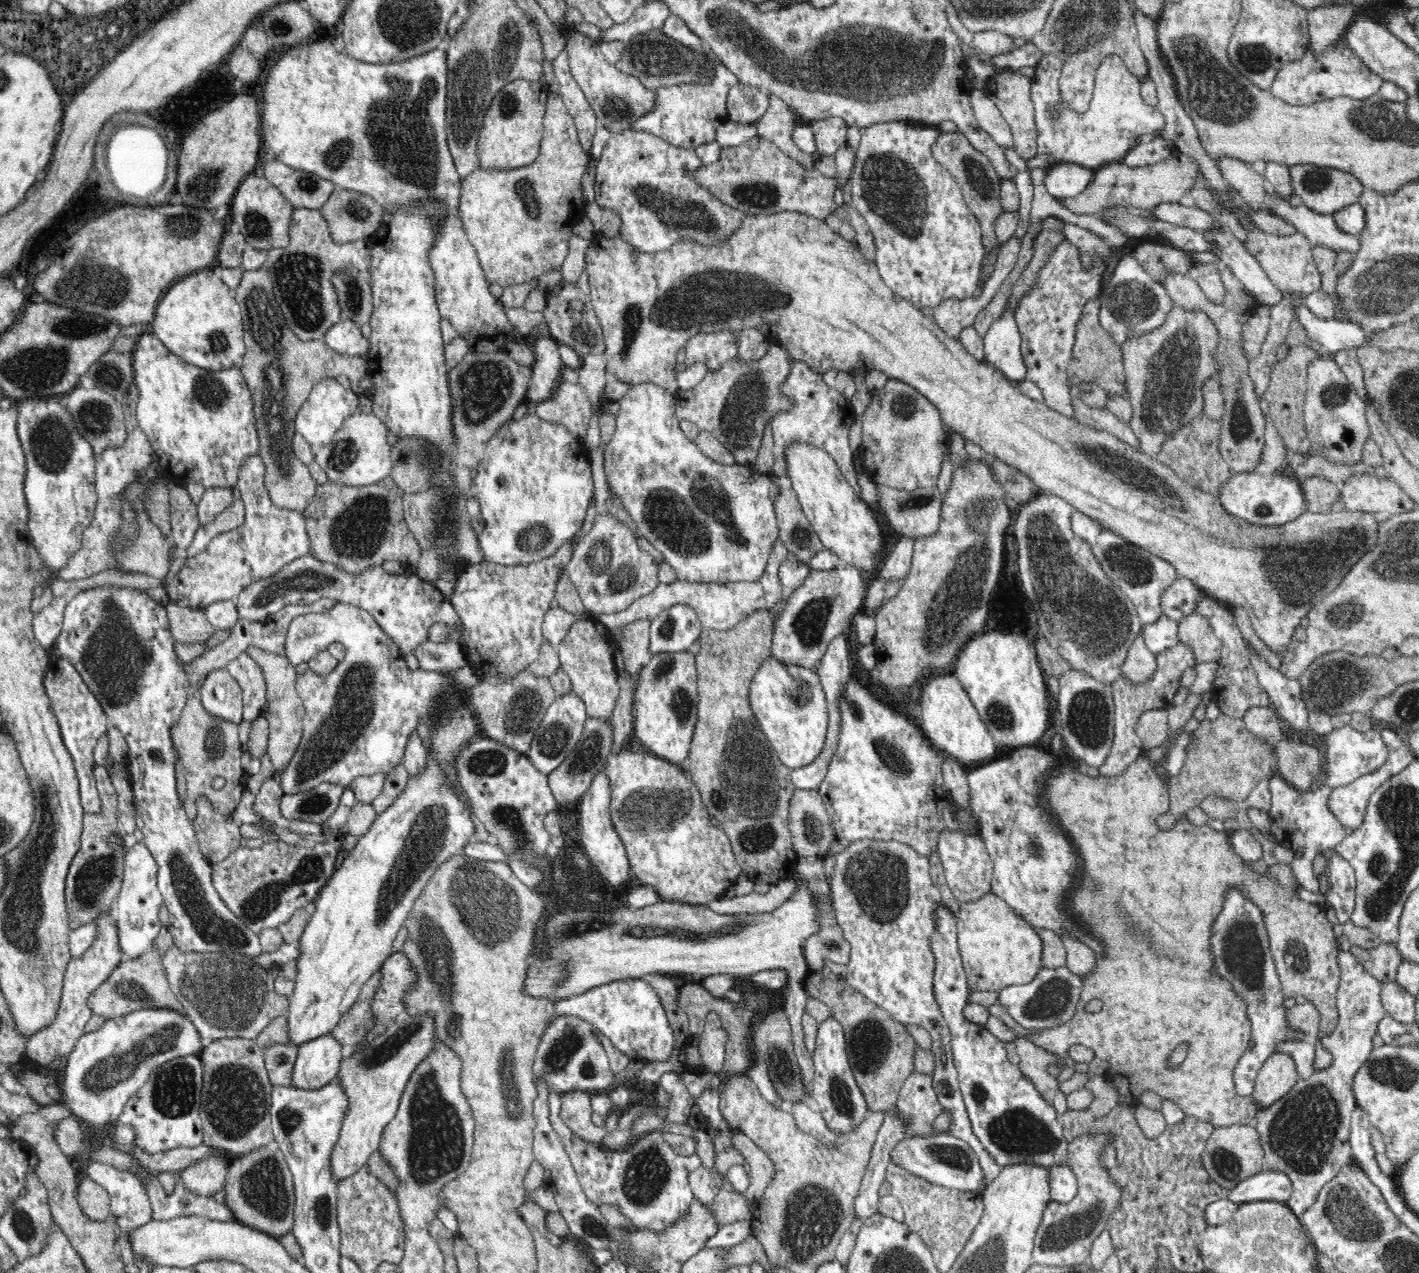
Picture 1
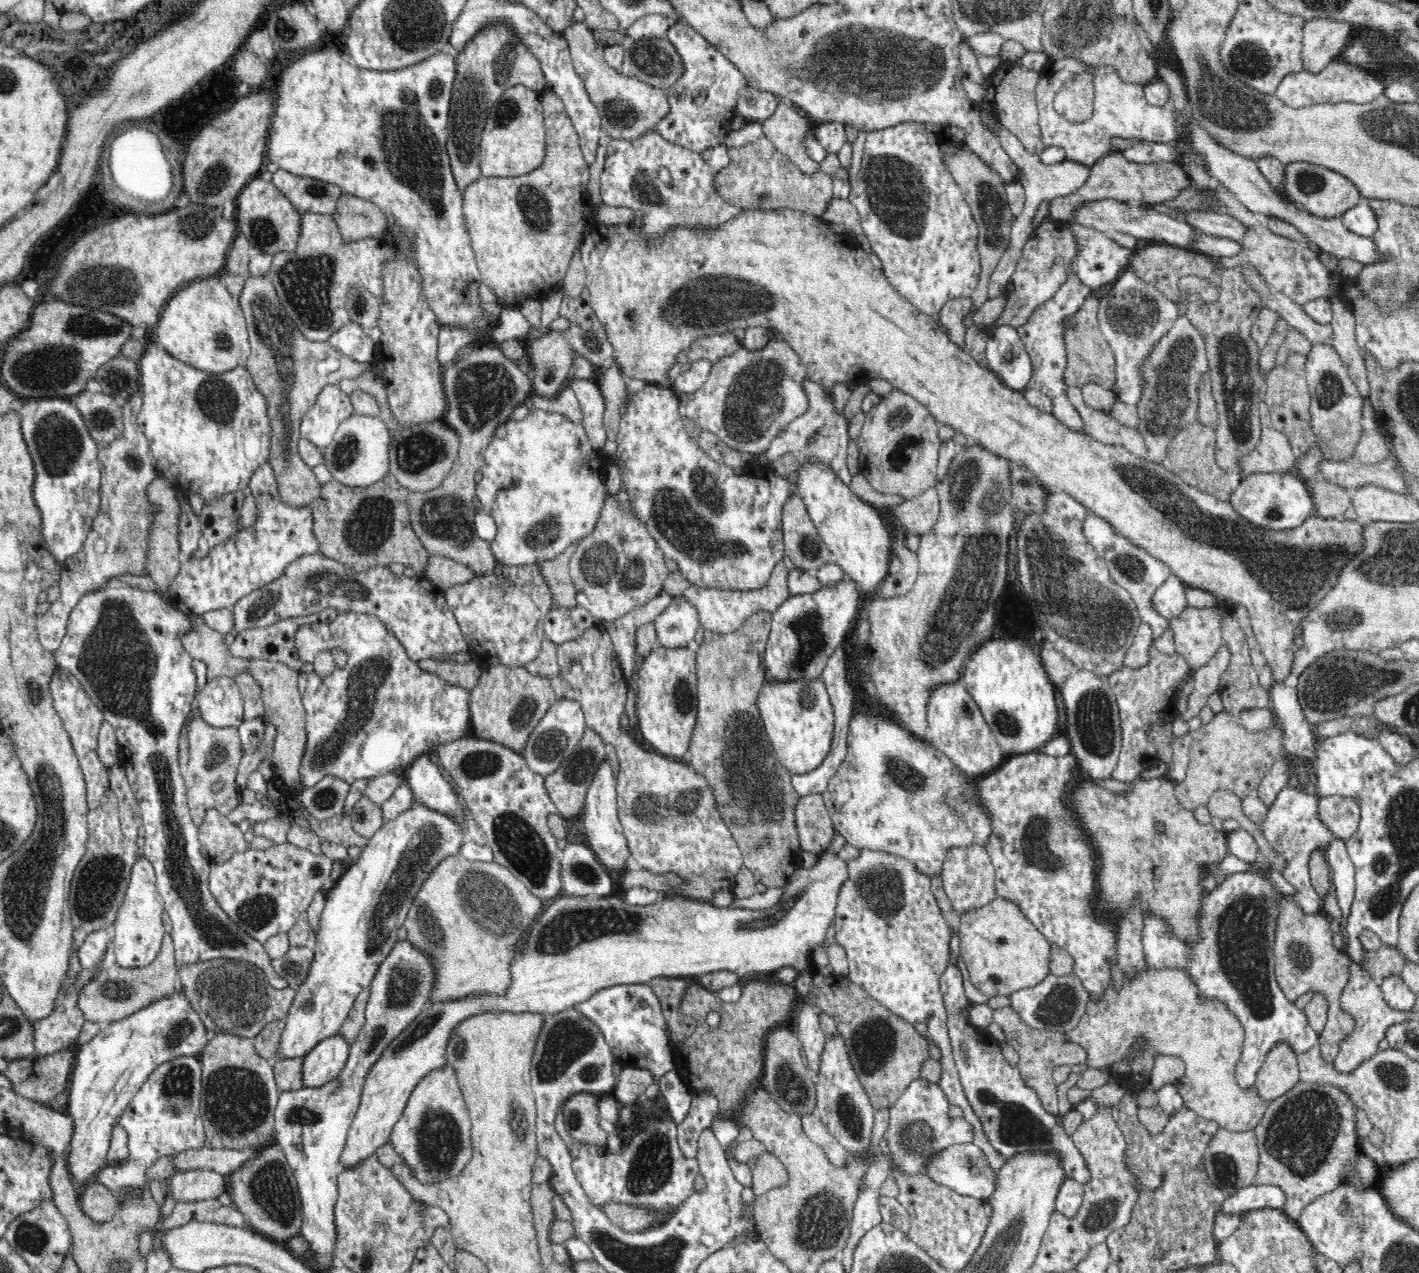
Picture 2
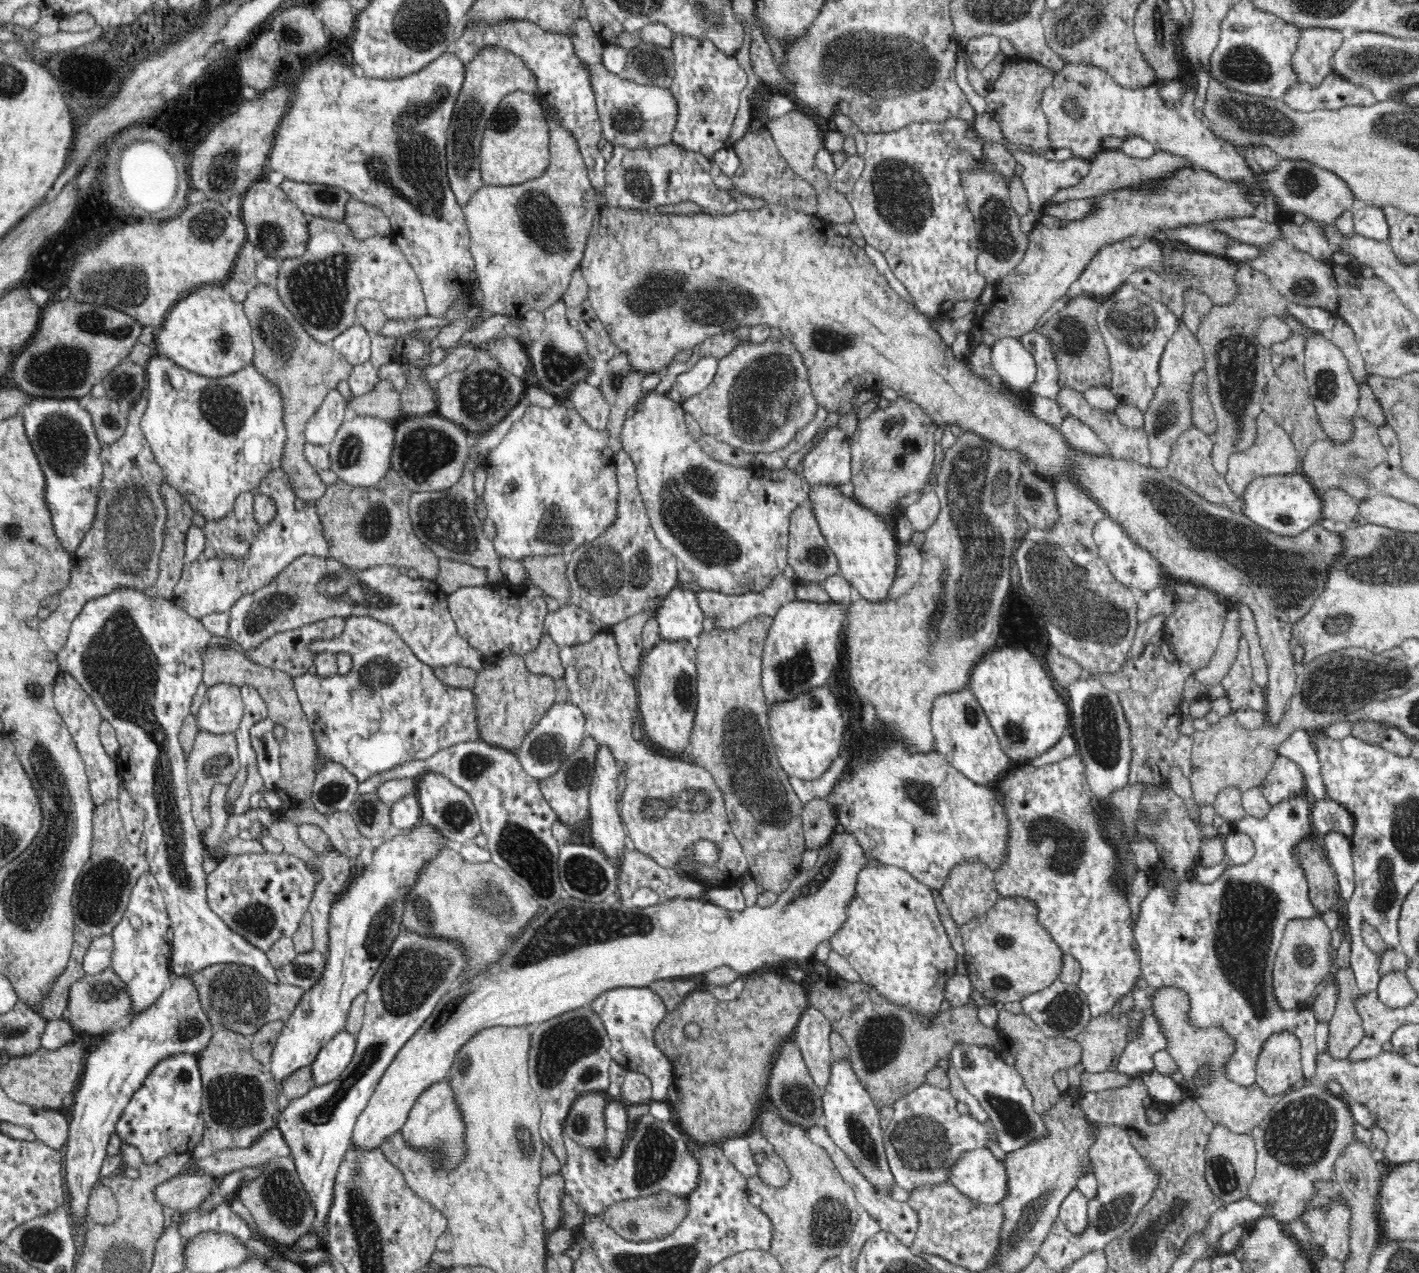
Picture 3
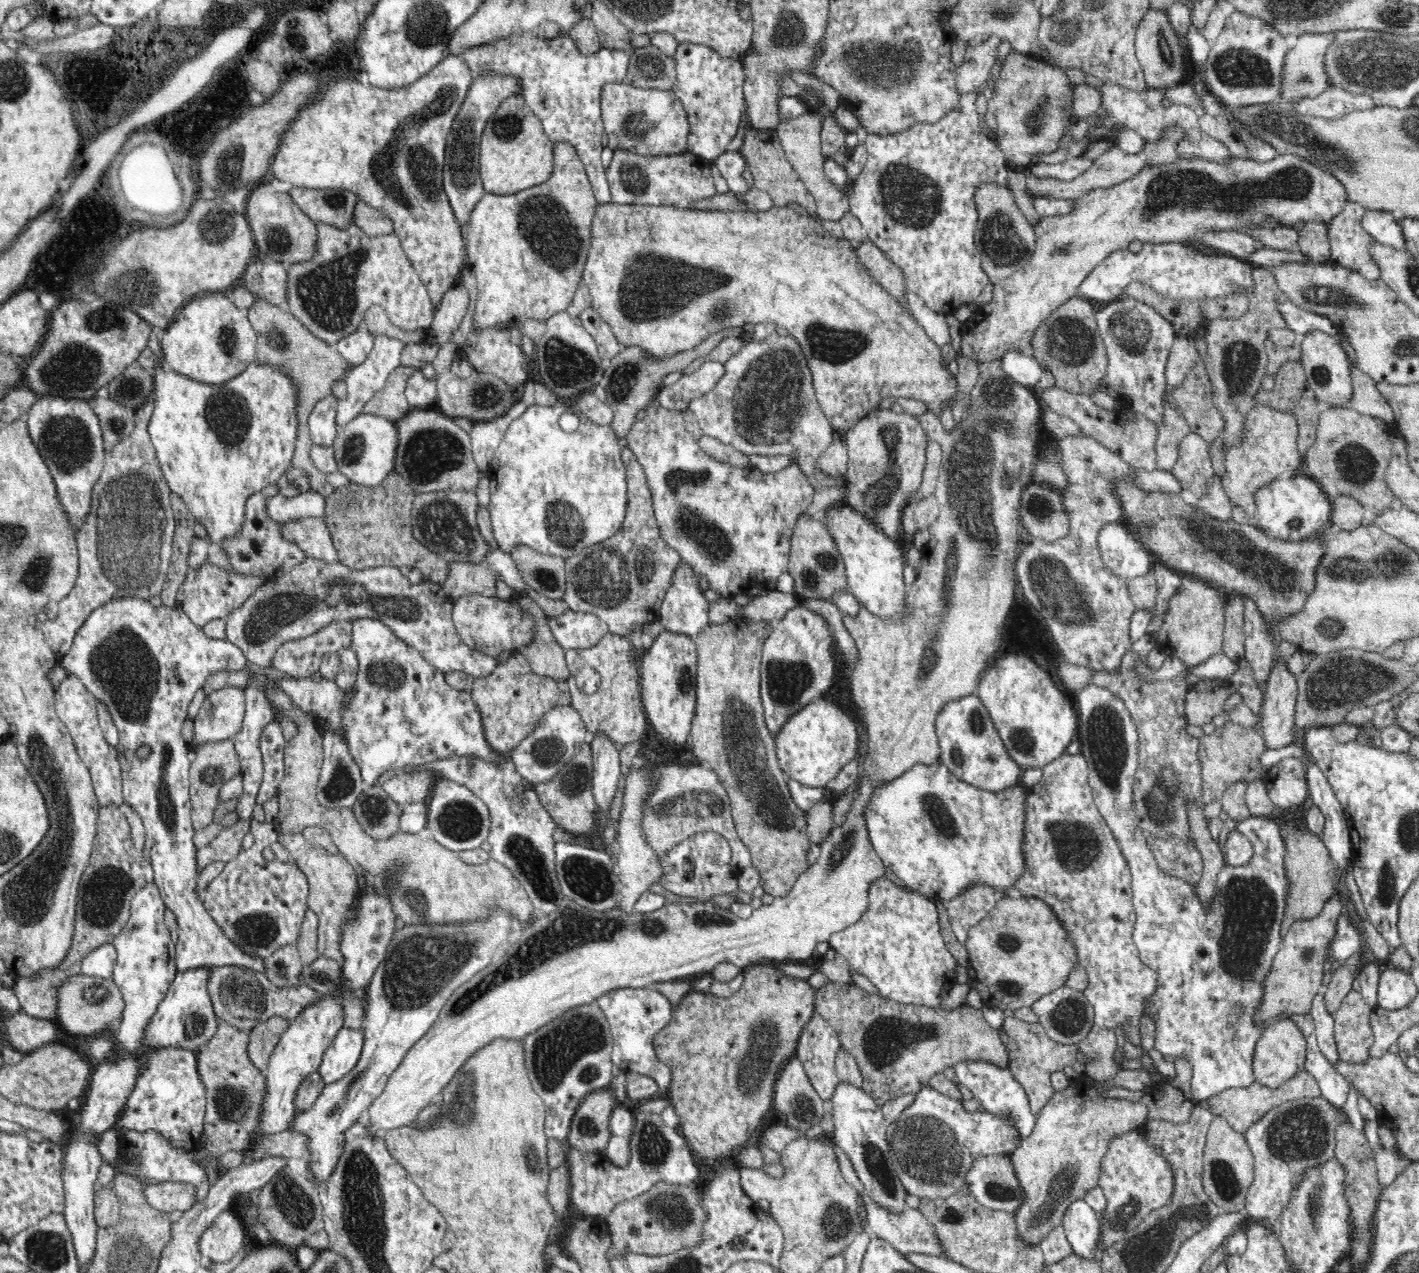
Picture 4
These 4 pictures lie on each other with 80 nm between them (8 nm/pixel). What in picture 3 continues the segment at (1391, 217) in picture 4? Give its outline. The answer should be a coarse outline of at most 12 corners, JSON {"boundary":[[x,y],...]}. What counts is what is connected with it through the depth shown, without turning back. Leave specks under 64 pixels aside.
{"boundary":[[1358,205],[1357,234],[1386,241],[1390,227],[1380,207]]}

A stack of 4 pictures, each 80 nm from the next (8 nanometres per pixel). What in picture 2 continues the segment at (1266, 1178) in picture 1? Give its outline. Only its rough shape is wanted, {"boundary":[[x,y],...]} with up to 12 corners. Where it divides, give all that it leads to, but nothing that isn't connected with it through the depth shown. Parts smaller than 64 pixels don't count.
{"boundary":[[1273,1184],[1244,1186],[1225,1197],[1222,1211],[1242,1217],[1282,1209],[1284,1191]]}

